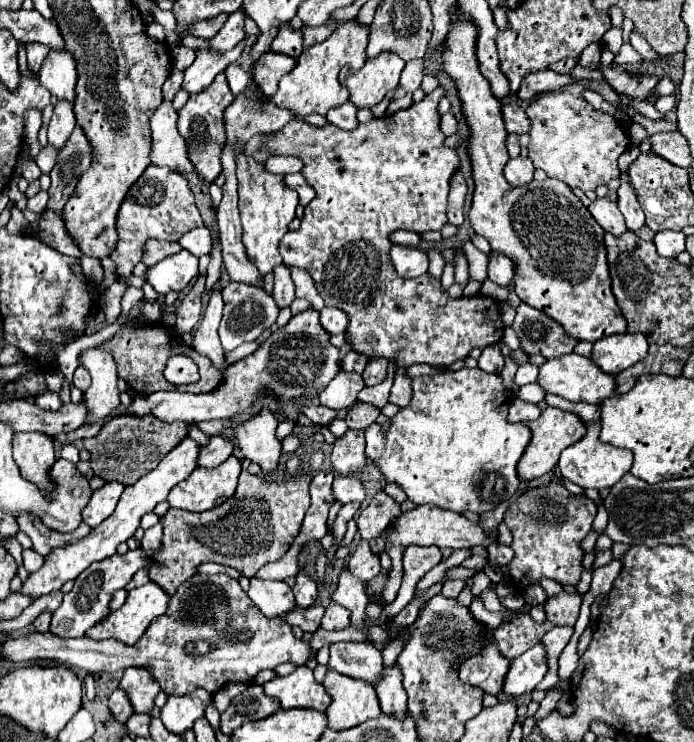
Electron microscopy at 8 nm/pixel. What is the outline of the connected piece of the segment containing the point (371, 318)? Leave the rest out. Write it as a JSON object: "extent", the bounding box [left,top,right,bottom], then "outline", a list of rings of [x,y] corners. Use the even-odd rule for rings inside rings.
{"extent":[263,88,503,368],"outline":[[[437,88],[435,92],[431,92],[427,98],[423,98],[419,104],[413,104],[411,108],[407,110],[401,110],[393,116],[383,116],[383,118],[377,118],[377,120],[371,120],[367,124],[359,124],[357,128],[353,130],[341,130],[341,128],[335,128],[331,124],[325,124],[321,128],[317,126],[311,126],[307,122],[301,122],[301,120],[291,120],[289,124],[285,124],[279,132],[275,132],[267,144],[263,144],[263,148],[275,152],[275,154],[291,154],[291,156],[297,156],[305,162],[305,168],[303,168],[303,174],[305,174],[305,180],[315,188],[317,196],[313,198],[313,204],[307,204],[305,206],[305,218],[301,220],[301,228],[297,232],[287,232],[281,242],[279,242],[279,252],[283,256],[283,262],[289,264],[289,266],[297,266],[297,268],[303,268],[311,274],[313,282],[315,282],[315,288],[319,292],[319,296],[323,298],[325,306],[335,306],[339,310],[343,310],[349,318],[349,326],[345,330],[345,340],[347,344],[351,346],[351,350],[355,350],[357,354],[363,354],[367,356],[369,360],[379,360],[379,358],[387,358],[389,362],[395,360],[395,366],[397,368],[409,368],[413,364],[453,364],[455,360],[465,360],[469,356],[469,352],[473,348],[487,348],[487,346],[493,346],[501,340],[503,336],[503,322],[501,322],[501,308],[499,308],[499,302],[489,298],[489,296],[483,296],[483,294],[477,294],[477,296],[471,296],[471,298],[449,298],[449,294],[443,290],[441,282],[437,278],[433,278],[431,274],[423,274],[419,278],[413,278],[413,280],[403,280],[395,274],[393,266],[391,266],[391,258],[387,254],[387,248],[391,246],[389,242],[389,234],[393,230],[399,230],[399,228],[407,228],[407,230],[415,230],[415,232],[423,232],[423,230],[441,230],[447,220],[445,220],[445,206],[447,206],[447,194],[449,194],[449,180],[451,176],[455,174],[455,170],[459,168],[459,158],[457,158],[457,152],[453,148],[445,148],[443,146],[443,140],[445,136],[441,134],[439,130],[439,114],[437,114],[437,104],[439,104],[439,98],[443,96],[443,88]]]}

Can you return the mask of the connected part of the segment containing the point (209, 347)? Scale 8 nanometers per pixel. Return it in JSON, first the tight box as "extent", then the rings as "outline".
{"extent":[193,292,225,368],"outline":[[[213,292],[211,298],[209,298],[209,304],[205,308],[201,326],[193,334],[193,348],[197,348],[197,352],[209,356],[217,368],[223,368],[223,362],[225,362],[225,352],[223,352],[223,348],[219,344],[219,336],[217,336],[221,312],[223,312],[221,294]]]}

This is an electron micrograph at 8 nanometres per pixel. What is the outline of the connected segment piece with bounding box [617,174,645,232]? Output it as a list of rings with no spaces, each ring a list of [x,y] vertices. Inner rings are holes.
[[[621,174],[621,180],[623,180],[623,184],[617,190],[617,194],[619,194],[617,204],[619,204],[621,214],[625,216],[627,230],[637,232],[637,230],[641,230],[645,226],[645,214],[643,214],[637,198],[635,198],[635,192],[631,190],[631,186],[627,186],[627,174]]]

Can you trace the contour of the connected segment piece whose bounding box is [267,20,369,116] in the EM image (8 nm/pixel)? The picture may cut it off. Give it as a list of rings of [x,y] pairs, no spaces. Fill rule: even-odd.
[[[349,20],[337,26],[335,32],[325,42],[303,48],[295,68],[279,80],[279,90],[267,100],[279,108],[293,110],[299,116],[307,116],[313,112],[325,116],[327,110],[341,106],[349,100],[347,88],[339,82],[339,72],[343,66],[351,66],[353,70],[363,66],[363,62],[367,60],[365,56],[367,42],[369,42],[369,26],[361,24],[359,20]]]

